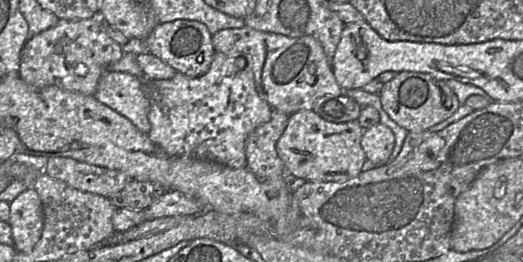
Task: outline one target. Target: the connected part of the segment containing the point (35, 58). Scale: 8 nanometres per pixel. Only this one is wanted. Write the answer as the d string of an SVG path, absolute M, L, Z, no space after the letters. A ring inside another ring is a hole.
M99 16L81 20L59 19L55 26L29 37L26 41L20 55L20 78L28 85L39 89L57 86L83 95L94 95L108 66L121 60L125 55L121 45L109 37L106 28L106 23Z

